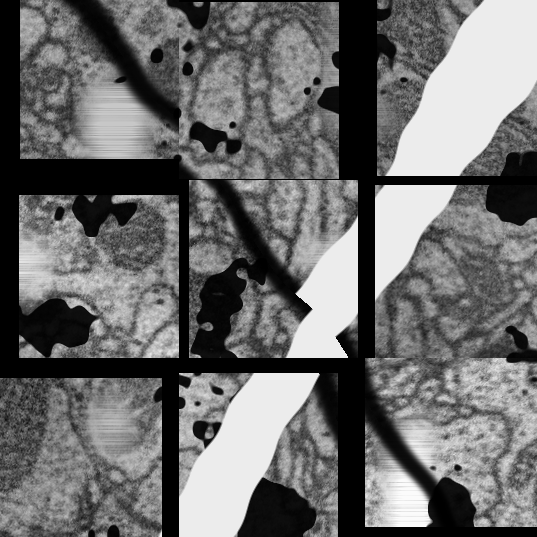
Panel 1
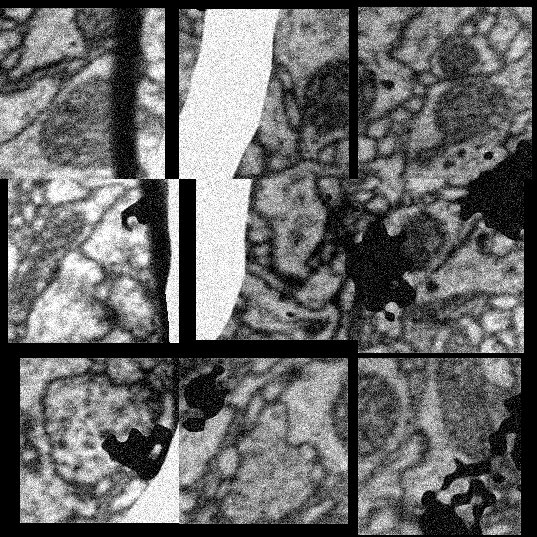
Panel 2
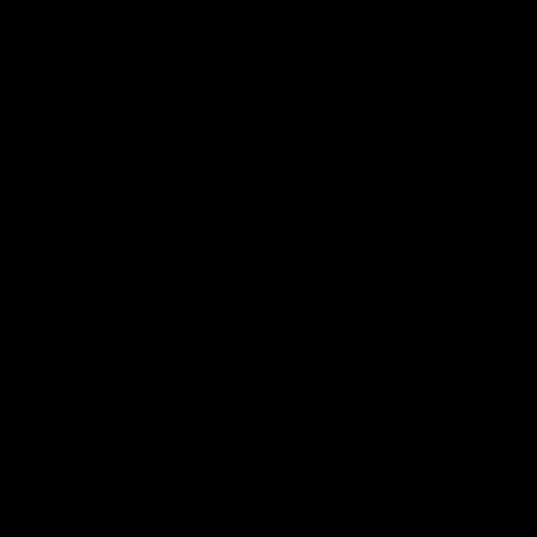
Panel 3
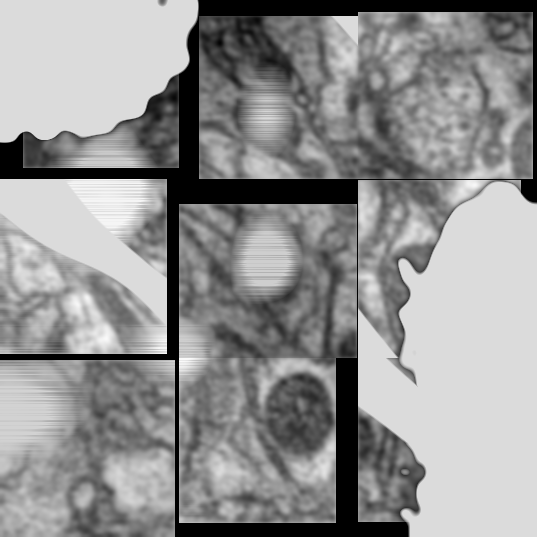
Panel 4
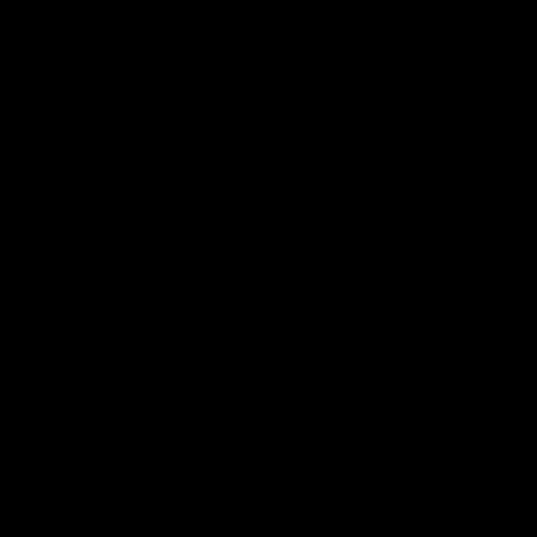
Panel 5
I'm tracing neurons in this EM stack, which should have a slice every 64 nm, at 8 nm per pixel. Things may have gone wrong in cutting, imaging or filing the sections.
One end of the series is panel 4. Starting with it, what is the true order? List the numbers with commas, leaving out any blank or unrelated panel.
4, 2, 1

